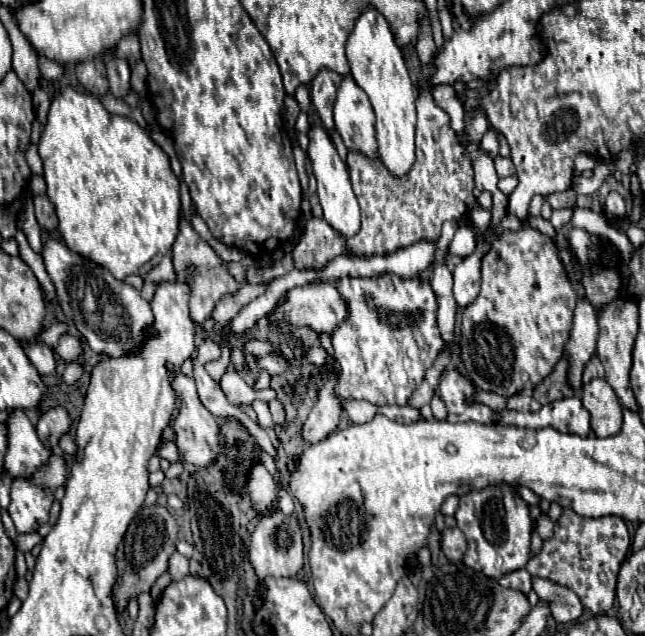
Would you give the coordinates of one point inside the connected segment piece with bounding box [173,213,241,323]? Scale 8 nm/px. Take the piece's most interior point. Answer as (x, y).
(209, 280)

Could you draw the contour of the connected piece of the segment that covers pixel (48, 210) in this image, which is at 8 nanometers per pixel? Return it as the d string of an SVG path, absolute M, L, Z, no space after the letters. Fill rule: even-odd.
M35 195L33 197L33 203L35 203L35 217L37 217L37 223L47 231L47 233L53 233L57 229L57 215L55 215L55 209L51 205L51 201L45 197L45 195Z

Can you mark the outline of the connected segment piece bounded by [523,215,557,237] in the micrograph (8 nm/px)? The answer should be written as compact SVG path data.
M527 215L527 219L523 221L523 225L525 225L525 227L533 227L533 229L537 229L537 231L541 231L541 233L547 233L549 237L555 237L555 235L557 235L557 231L555 231L555 227L551 225L551 221L543 219L541 215L539 215L539 217Z

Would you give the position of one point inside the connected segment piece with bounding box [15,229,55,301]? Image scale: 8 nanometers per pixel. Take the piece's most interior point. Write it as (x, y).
(33, 259)

